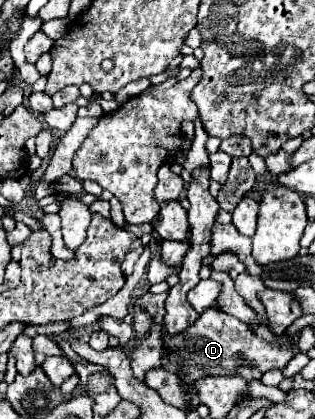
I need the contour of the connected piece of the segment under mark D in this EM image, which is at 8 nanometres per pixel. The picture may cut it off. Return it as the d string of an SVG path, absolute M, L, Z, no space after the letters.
M207 308L195 324L187 328L187 332L169 334L161 330L161 364L165 370L173 374L181 374L185 380L197 382L205 376L235 376L237 368L249 364L259 372L267 372L271 368L285 368L287 362L293 358L291 346L271 346L257 338L243 322L231 318L223 310Z

